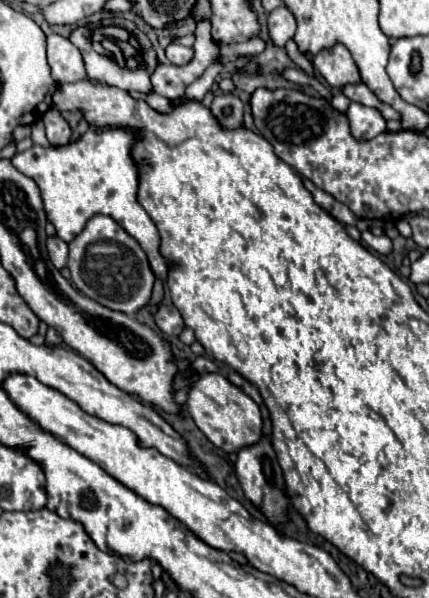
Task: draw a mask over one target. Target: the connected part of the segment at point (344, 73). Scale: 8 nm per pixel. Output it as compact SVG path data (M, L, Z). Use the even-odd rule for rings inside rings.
M334 44L332 48L318 52L312 62L324 80L334 88L344 88L346 84L360 82L358 68L344 44Z

